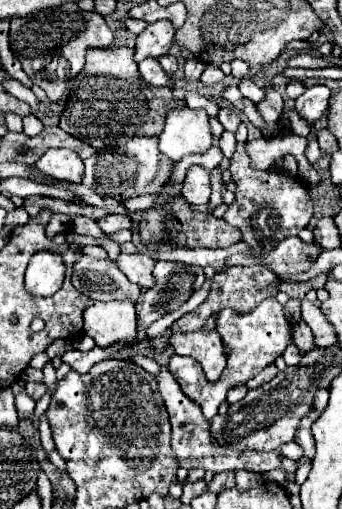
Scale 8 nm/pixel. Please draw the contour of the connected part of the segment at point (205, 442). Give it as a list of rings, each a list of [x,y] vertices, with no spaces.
[[[161,368],[161,374],[157,376],[157,384],[159,384],[159,392],[165,400],[169,418],[171,418],[171,426],[173,426],[173,434],[171,434],[171,444],[173,444],[173,452],[179,460],[179,466],[191,470],[191,468],[201,468],[201,470],[211,470],[211,472],[227,472],[227,470],[247,470],[247,472],[257,472],[257,474],[265,474],[271,470],[281,468],[281,454],[279,452],[253,452],[253,450],[237,450],[237,448],[229,448],[229,446],[219,446],[213,442],[211,432],[209,432],[209,422],[205,420],[205,416],[201,414],[201,408],[197,404],[193,404],[193,400],[189,400],[185,394],[181,394],[181,388],[177,388],[171,372],[167,368]]]

